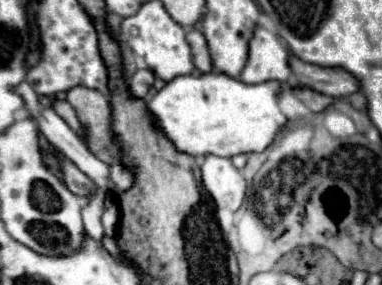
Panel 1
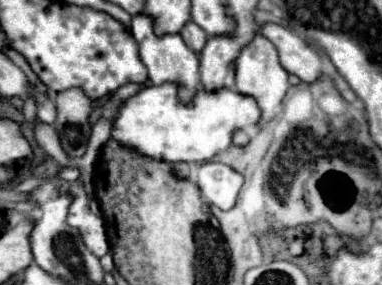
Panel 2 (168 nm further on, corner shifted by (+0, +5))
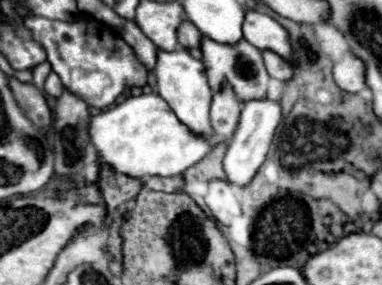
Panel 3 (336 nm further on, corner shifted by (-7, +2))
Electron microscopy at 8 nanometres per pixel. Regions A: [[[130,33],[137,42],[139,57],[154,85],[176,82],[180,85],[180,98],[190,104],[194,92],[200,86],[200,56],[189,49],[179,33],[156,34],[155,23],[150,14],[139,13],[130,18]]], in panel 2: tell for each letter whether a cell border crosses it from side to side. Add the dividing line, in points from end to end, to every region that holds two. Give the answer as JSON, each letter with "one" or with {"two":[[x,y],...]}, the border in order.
{"A":"one"}

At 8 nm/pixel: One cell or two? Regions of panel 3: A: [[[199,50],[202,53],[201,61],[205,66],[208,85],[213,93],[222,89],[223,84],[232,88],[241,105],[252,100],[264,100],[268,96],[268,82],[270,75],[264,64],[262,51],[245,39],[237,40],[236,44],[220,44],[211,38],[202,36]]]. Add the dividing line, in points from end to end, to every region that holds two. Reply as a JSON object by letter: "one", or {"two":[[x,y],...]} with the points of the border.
{"A":"one"}

